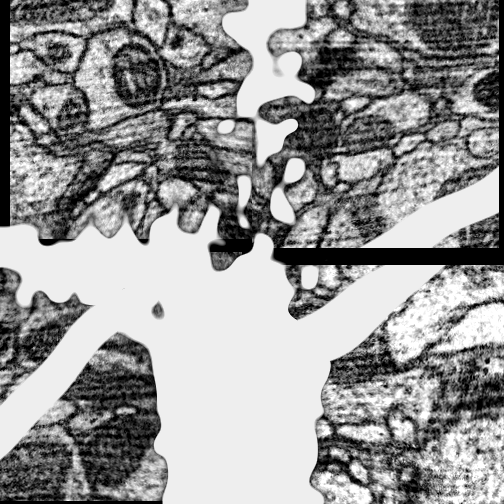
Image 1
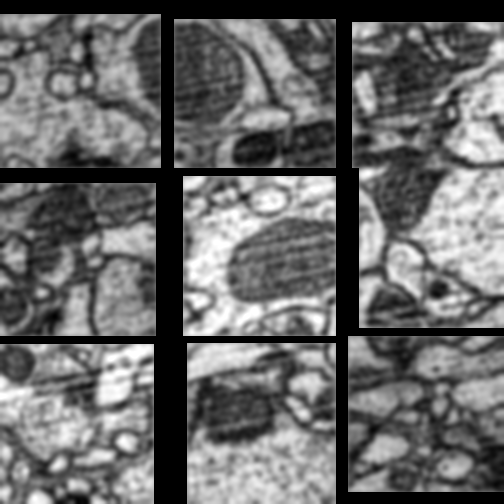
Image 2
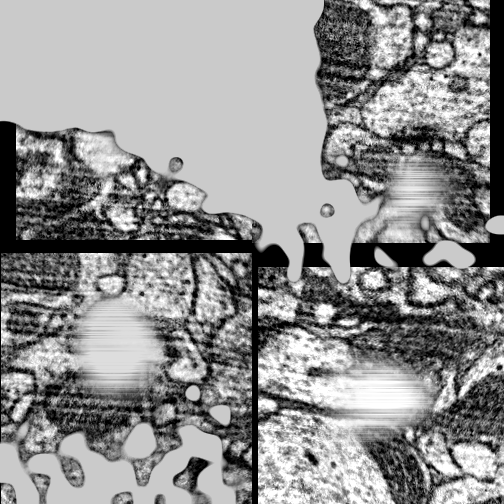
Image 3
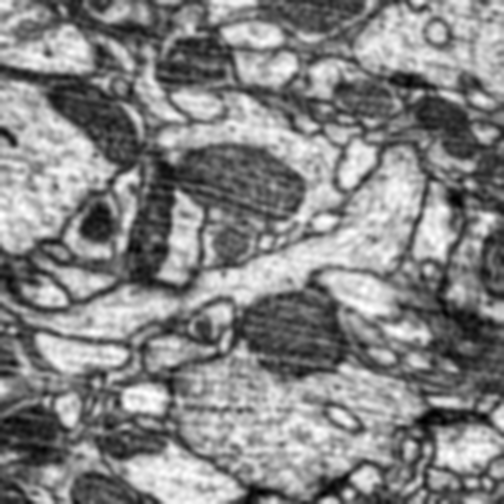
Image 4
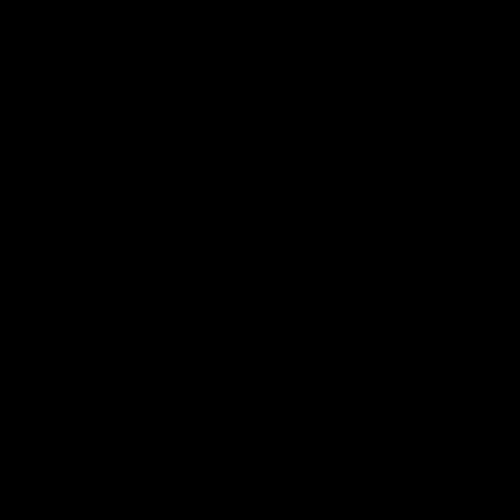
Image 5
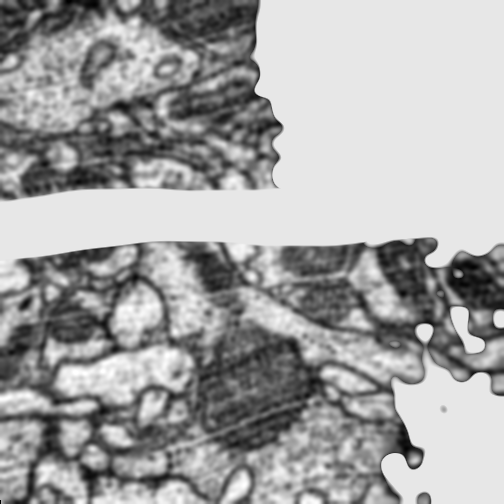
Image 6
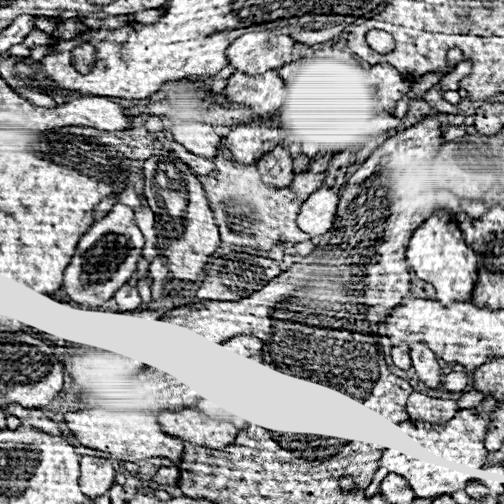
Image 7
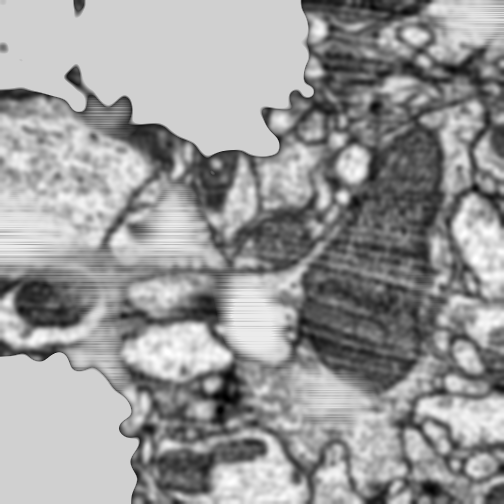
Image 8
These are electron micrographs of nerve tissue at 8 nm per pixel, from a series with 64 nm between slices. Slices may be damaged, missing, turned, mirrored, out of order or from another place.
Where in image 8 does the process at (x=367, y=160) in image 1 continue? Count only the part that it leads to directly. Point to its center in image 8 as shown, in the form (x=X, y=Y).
(x=353, y=166)

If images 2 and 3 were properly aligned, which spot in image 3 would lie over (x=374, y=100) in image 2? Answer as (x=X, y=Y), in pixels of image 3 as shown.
(x=446, y=356)

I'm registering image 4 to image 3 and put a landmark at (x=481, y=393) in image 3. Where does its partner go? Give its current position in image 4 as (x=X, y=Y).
(x=181, y=49)

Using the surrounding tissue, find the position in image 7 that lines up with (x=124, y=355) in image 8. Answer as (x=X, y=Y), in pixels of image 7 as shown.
(x=84, y=429)

